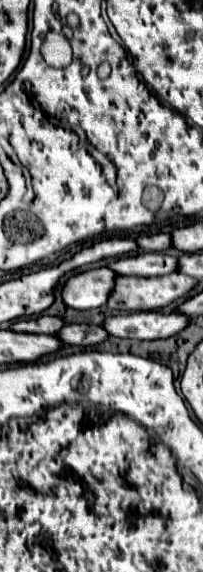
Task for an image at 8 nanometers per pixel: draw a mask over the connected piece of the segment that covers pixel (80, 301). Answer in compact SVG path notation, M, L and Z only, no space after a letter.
M110 267L90 269L68 279L62 289L62 299L72 309L96 309L106 305L116 283L116 273Z

